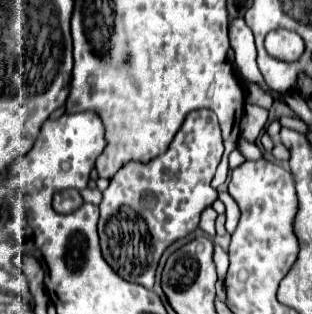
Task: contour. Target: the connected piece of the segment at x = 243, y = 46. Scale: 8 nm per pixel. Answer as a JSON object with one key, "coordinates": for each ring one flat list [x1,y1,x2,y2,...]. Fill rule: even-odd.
{"coordinates":[[242,17,230,21,230,47,234,49,236,55,236,67,244,75,244,79,260,83,266,87,258,65,256,65,256,45,254,45,254,35,248,29,246,21]]}

